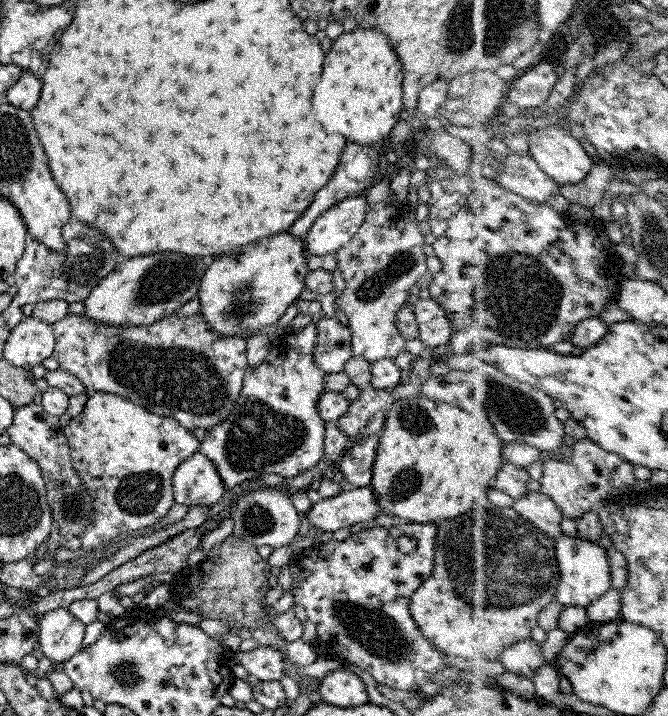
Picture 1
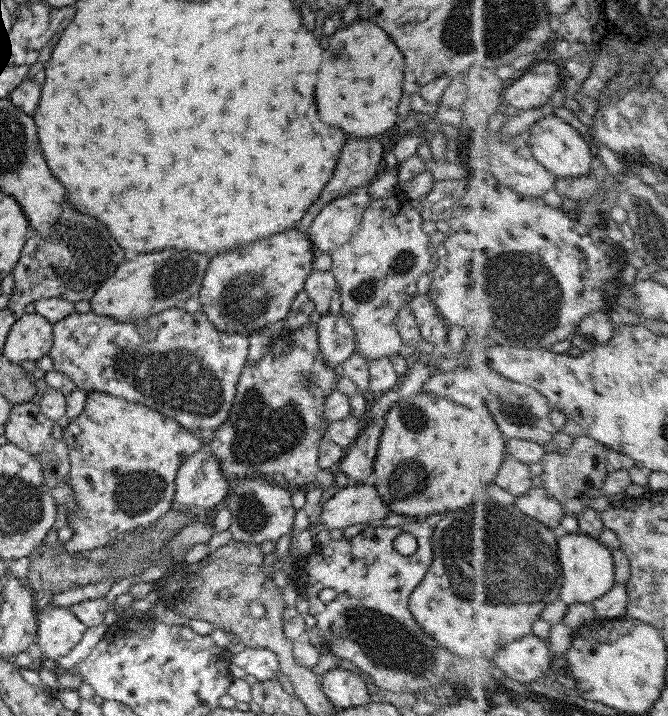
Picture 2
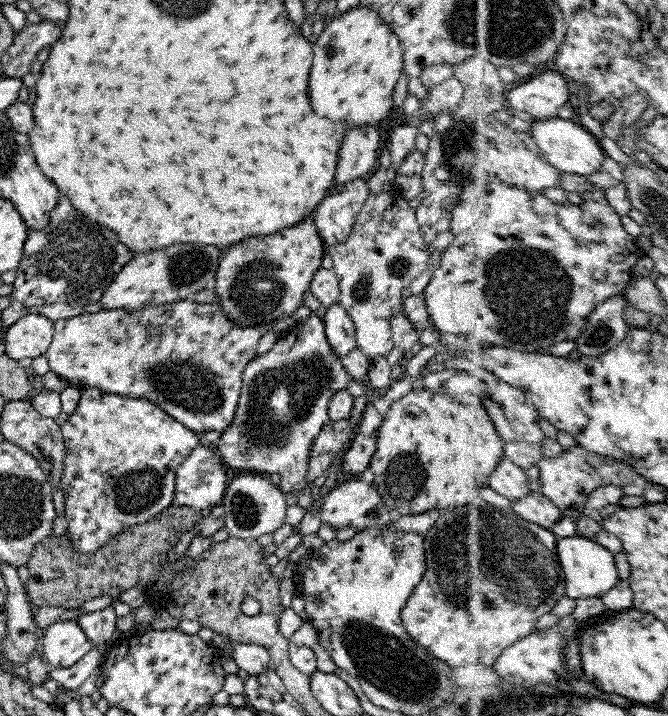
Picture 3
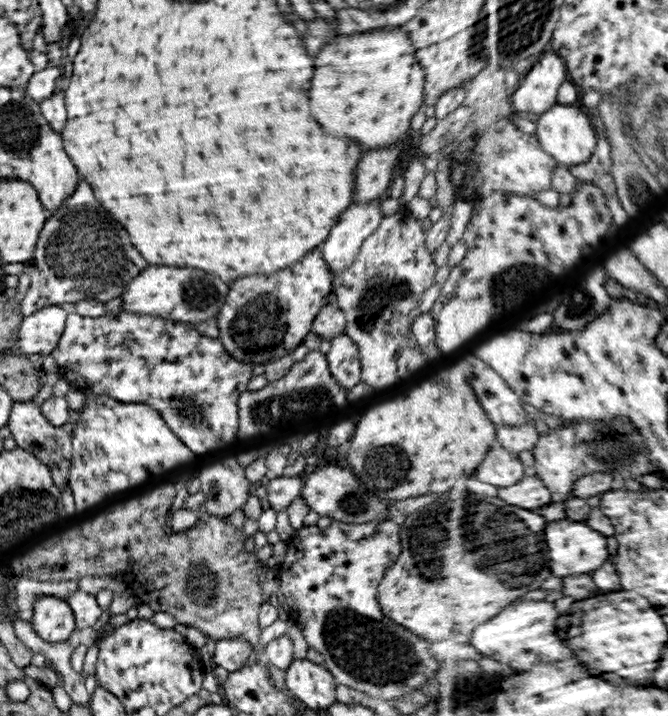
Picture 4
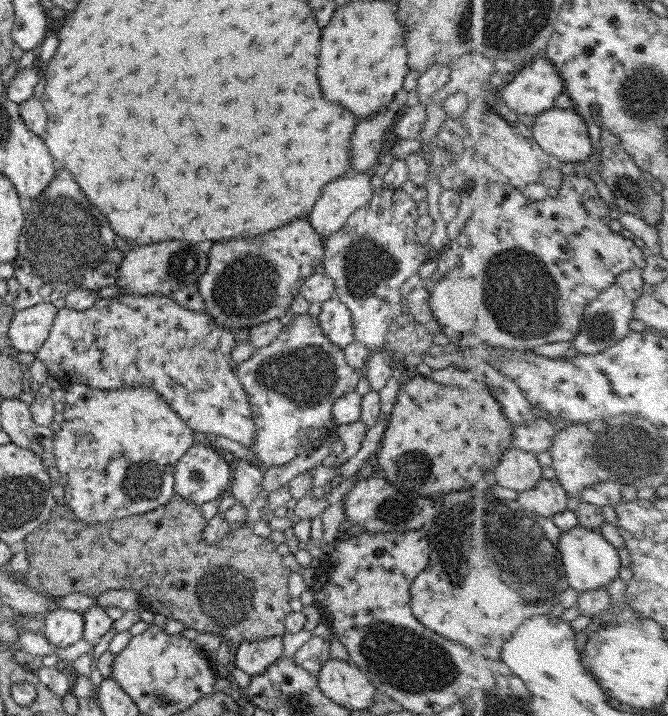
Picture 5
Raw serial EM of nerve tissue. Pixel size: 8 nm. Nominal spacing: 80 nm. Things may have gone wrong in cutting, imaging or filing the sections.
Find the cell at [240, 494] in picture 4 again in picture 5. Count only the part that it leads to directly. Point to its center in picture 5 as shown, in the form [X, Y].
[247, 486]

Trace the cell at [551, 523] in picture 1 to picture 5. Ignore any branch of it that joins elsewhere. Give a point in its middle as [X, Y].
[549, 499]

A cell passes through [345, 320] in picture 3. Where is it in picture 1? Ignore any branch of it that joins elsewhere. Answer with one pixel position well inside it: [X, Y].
[333, 347]

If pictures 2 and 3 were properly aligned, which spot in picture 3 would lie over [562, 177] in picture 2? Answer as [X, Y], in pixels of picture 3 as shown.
[573, 179]

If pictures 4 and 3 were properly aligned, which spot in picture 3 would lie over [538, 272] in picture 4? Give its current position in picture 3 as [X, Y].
[537, 252]

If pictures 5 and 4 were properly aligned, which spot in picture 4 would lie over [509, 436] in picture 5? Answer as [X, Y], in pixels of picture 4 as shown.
[493, 432]

